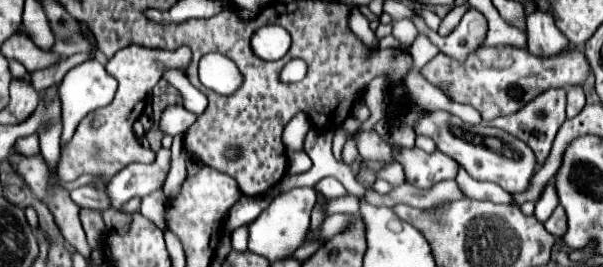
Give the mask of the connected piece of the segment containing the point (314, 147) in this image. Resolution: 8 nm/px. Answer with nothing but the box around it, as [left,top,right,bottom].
[279,129,365,197]

